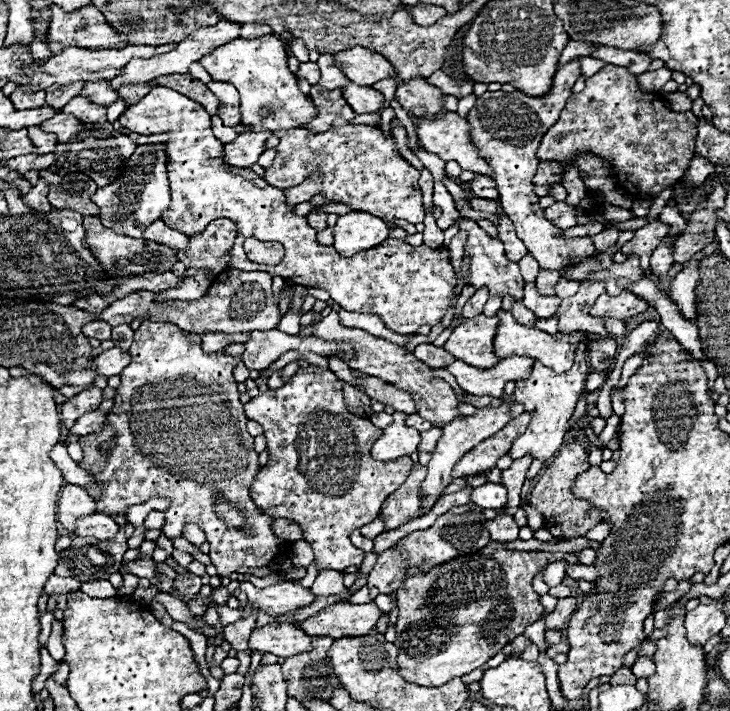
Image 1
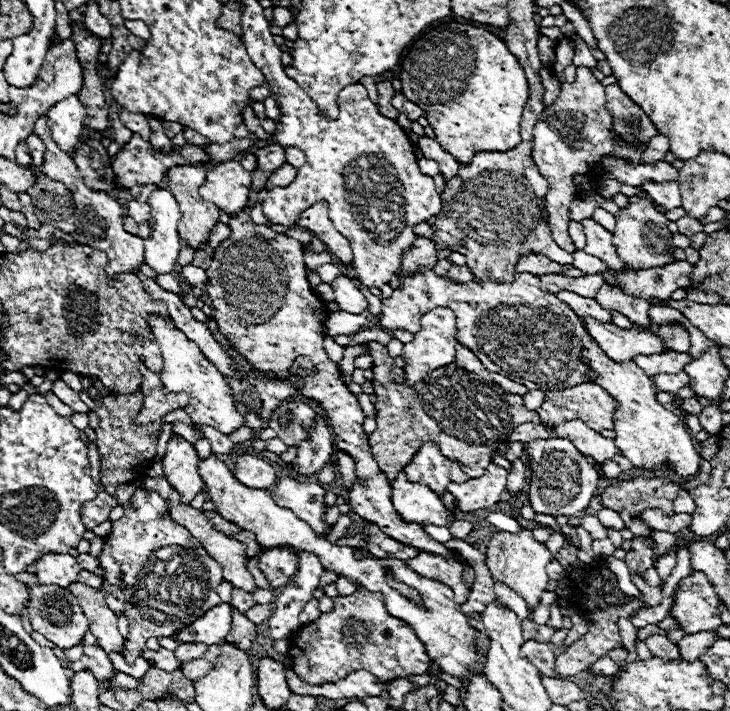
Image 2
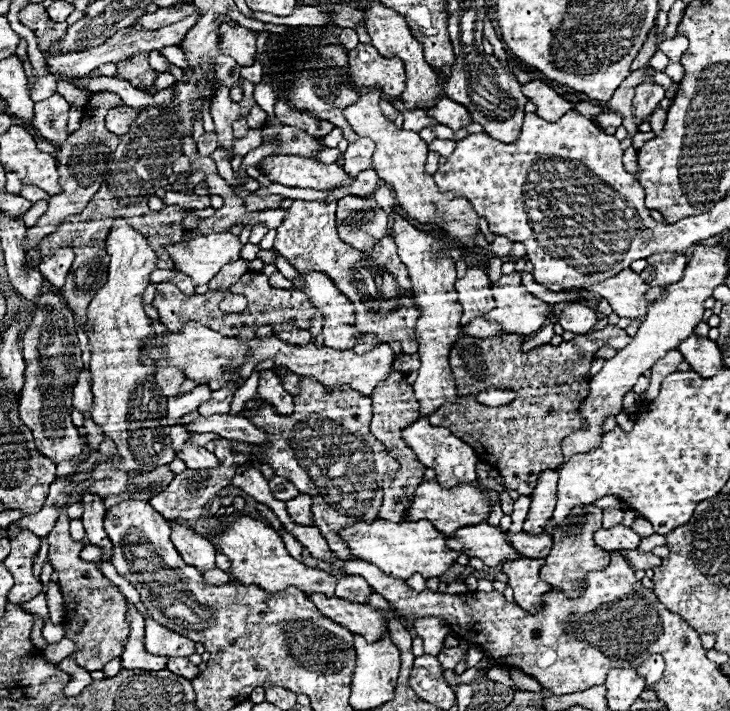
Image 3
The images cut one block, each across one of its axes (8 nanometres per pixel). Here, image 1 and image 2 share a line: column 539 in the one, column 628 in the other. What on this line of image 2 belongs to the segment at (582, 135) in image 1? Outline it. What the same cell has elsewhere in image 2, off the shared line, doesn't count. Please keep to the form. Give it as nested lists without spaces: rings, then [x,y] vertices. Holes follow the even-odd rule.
[[[562,40],[556,44],[556,58],[552,64],[552,72],[560,78],[562,82],[562,92],[558,100],[544,108],[544,114],[540,116],[536,128],[534,128],[534,146],[532,146],[532,158],[534,164],[538,166],[538,172],[548,180],[548,192],[546,192],[546,212],[548,212],[548,226],[552,232],[552,238],[558,246],[564,250],[574,250],[576,246],[572,244],[568,236],[568,208],[572,200],[576,200],[578,188],[574,186],[574,176],[576,174],[590,174],[594,164],[604,156],[616,156],[616,158],[630,158],[630,160],[640,160],[640,154],[632,148],[628,148],[622,140],[616,138],[612,132],[612,118],[606,108],[606,92],[604,86],[594,78],[592,70],[586,66],[580,66],[576,72],[576,80],[568,84],[564,80],[564,66],[568,66],[574,58],[574,46],[570,40]]]

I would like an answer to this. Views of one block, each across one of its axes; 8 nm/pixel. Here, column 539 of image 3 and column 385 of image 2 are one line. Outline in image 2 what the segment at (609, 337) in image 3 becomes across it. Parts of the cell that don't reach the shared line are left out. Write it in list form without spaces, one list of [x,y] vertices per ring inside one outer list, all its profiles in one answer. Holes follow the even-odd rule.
[[[368,342],[368,348],[368,354],[372,356],[374,392],[376,396],[390,398],[376,402],[375,420],[378,426],[368,442],[378,468],[386,474],[386,478],[390,478],[390,484],[412,460],[414,452],[418,452],[418,448],[426,442],[438,442],[442,454],[458,462],[470,478],[482,476],[496,446],[506,442],[516,426],[526,422],[540,424],[540,416],[524,406],[522,396],[504,392],[496,382],[486,382],[456,362],[442,366],[442,370],[434,370],[430,378],[424,378],[414,386],[406,386],[406,372],[394,364],[386,346]],[[430,410],[436,410],[436,420],[428,414]]]

